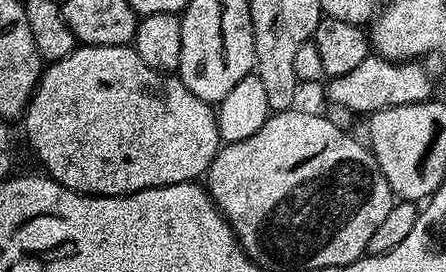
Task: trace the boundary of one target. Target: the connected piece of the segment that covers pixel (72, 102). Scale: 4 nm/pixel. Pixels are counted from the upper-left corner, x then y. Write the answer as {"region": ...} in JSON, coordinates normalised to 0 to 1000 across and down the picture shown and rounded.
{"region":[[[274,162],[173,169],[161,180],[157,202],[114,224],[90,268],[90,298],[81,309],[81,335],[72,342],[72,371],[54,401],[49,452],[54,452],[54,485],[63,496],[63,529],[81,555],[81,574],[90,585],[92,610],[99,614],[92,621],[139,684],[164,691],[168,706],[186,706],[191,721],[280,721],[330,691],[361,691],[374,676],[419,676],[446,665],[464,636],[478,581],[498,540],[478,386],[437,353],[392,276],[350,265],[336,243],[327,243],[327,228],[309,213],[303,173]]]}

